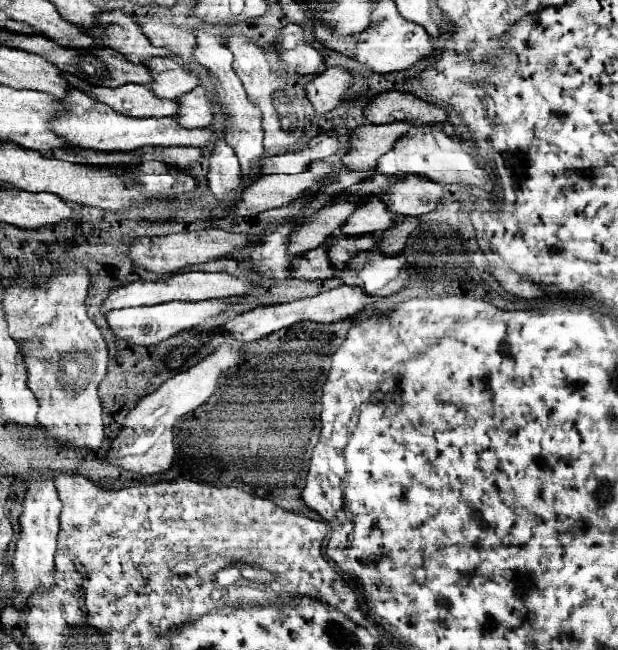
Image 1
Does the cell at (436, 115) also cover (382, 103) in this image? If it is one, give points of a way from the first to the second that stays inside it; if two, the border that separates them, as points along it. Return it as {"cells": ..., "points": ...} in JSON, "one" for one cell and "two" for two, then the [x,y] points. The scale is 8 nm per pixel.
{"cells":"one","points":[[425,112]]}

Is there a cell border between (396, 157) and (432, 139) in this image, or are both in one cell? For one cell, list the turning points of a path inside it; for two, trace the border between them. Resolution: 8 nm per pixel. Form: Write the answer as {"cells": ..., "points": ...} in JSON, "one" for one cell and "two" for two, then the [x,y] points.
{"cells":"one","points":[[417,149]]}

